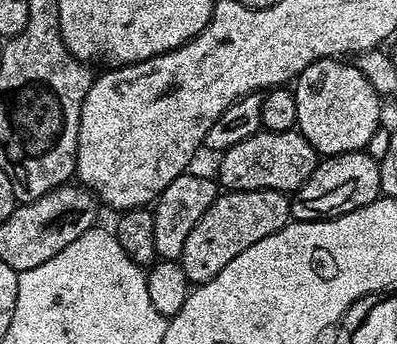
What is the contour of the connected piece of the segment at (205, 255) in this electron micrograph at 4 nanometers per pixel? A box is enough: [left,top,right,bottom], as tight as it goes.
[179,190,290,283]

